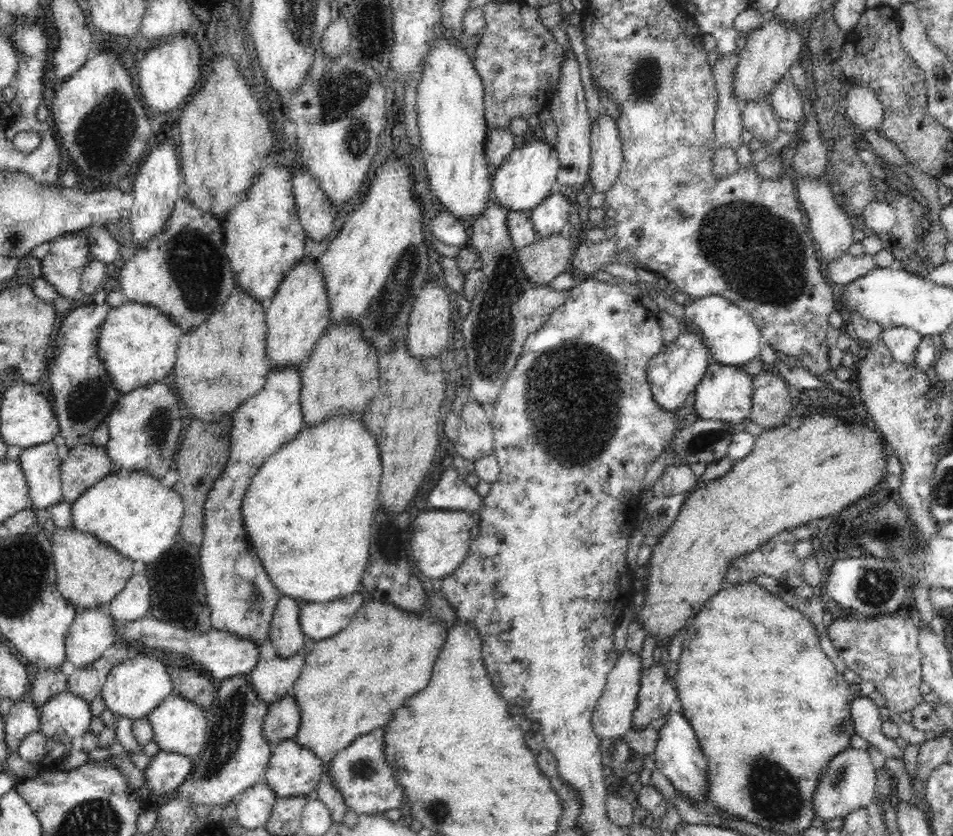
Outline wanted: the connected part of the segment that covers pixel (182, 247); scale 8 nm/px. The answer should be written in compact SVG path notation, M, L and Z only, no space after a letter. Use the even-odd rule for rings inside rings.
M182 194L176 202L168 223L150 243L136 245L136 253L122 263L120 275L114 282L121 287L127 302L152 305L167 314L183 332L200 326L220 304L228 301L235 288L234 272L225 255L225 237L222 221L194 207Z

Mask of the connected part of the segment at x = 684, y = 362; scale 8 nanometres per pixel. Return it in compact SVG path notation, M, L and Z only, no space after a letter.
M682 333L657 355L652 357L647 368L647 381L655 403L661 410L679 410L686 397L694 391L705 375L709 364L714 361L708 353L706 344L700 333Z

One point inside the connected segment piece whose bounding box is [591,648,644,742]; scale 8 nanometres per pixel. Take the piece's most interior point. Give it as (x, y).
(611, 719)

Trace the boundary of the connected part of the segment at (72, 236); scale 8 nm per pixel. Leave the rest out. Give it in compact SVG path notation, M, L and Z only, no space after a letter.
M84 230L68 233L52 241L50 250L41 259L41 277L62 299L72 302L81 295L81 276L91 261L89 242Z

